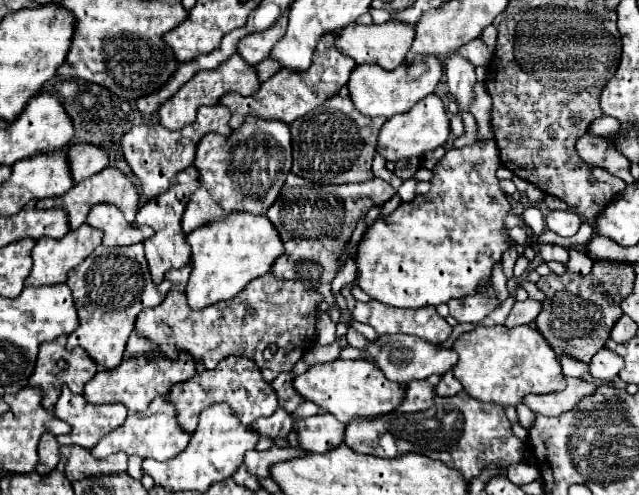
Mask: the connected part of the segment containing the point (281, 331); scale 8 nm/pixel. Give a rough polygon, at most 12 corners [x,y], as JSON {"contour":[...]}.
{"contour":[[191,263],[143,309],[141,337],[215,369],[253,359],[265,381],[313,343],[321,295],[273,273],[193,311]]}

